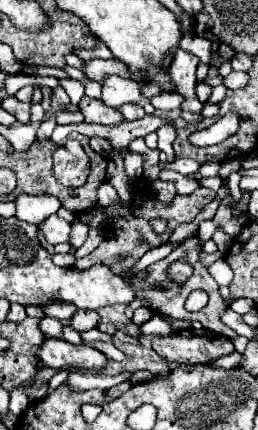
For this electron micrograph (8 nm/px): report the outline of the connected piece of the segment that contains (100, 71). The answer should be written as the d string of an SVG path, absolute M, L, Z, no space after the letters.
M94 58L94 60L86 62L86 76L88 78L100 82L104 76L110 76L110 74L118 74L122 78L132 78L132 80L144 82L142 74L130 74L120 60L100 60L100 58Z

